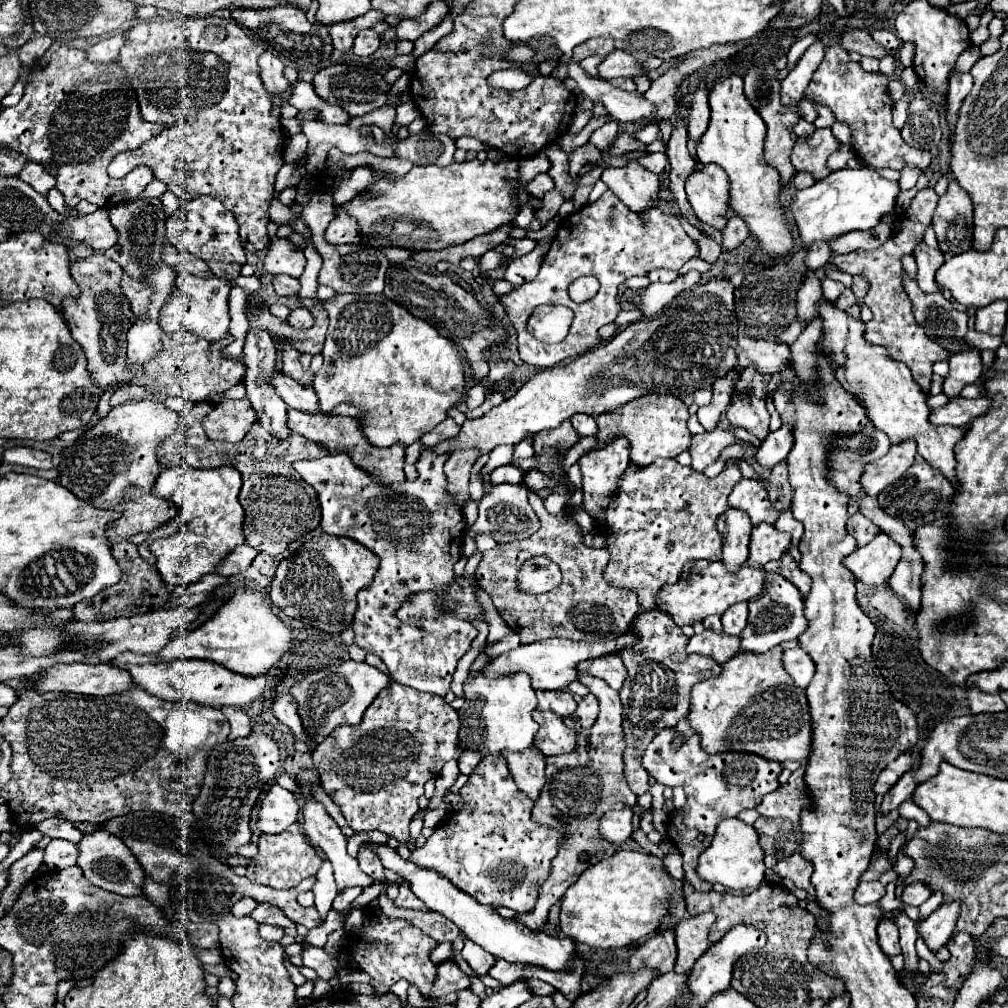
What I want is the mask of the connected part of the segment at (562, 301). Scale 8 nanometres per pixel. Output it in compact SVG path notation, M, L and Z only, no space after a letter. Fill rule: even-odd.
M610 189L602 193L602 197L582 207L580 211L574 211L566 219L562 219L558 227L558 235L552 241L552 247L548 255L542 261L540 273L530 283L524 283L516 289L512 289L508 295L500 297L500 305L508 313L508 319L512 321L514 329L518 331L518 351L520 359L528 365L534 365L538 369L554 367L556 363L582 355L588 349L600 345L598 329L602 325L614 323L616 315L620 313L618 303L618 285L622 285L630 277L644 277L652 269L662 267L670 271L678 271L690 257L698 253L694 241L684 233L680 221L676 217L664 215L660 209L650 209L644 213L648 219L646 223L640 221L640 215L632 213ZM594 275L600 281L600 291L596 297L592 297L586 303L576 305L568 297L568 285L576 281L578 277ZM538 305L566 305L574 311L574 321L570 327L570 333L562 343L556 345L542 345L536 337L532 337L526 331L528 315Z

